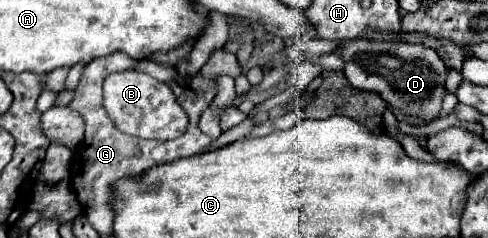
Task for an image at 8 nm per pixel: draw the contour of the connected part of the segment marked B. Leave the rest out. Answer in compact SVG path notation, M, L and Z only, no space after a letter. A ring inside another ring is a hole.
M124 70L107 76L103 83L104 106L116 126L138 138L172 140L186 132L188 116L177 103L171 88L153 77L136 70Z

